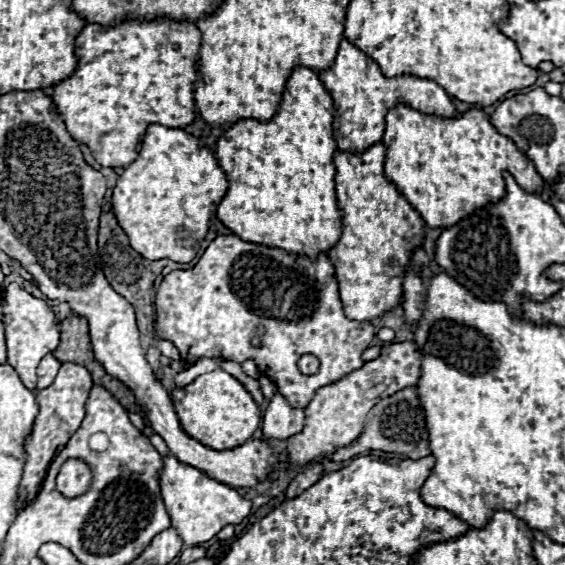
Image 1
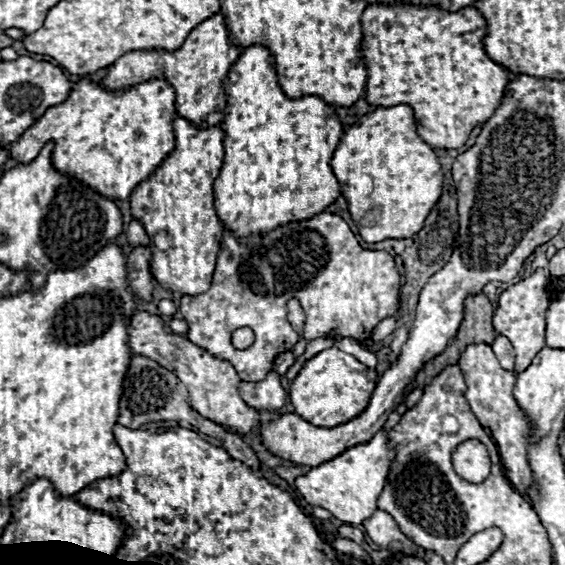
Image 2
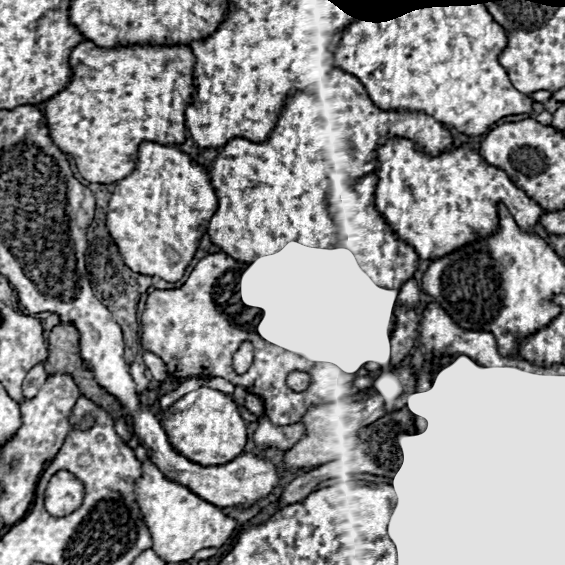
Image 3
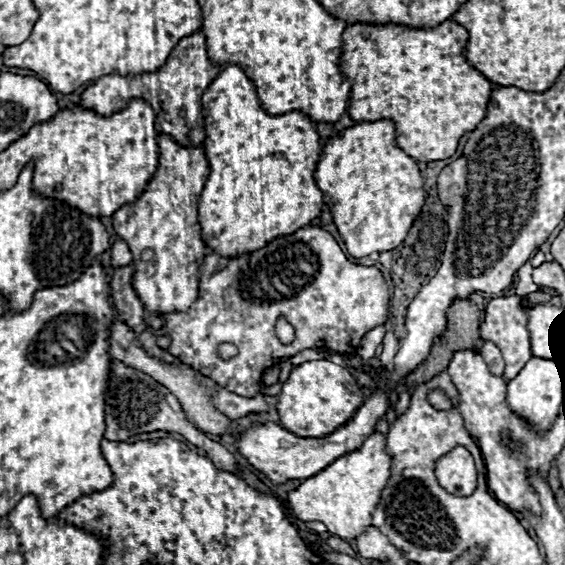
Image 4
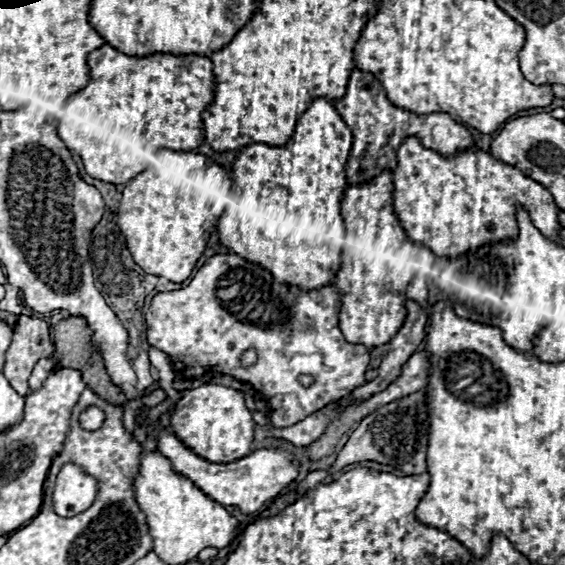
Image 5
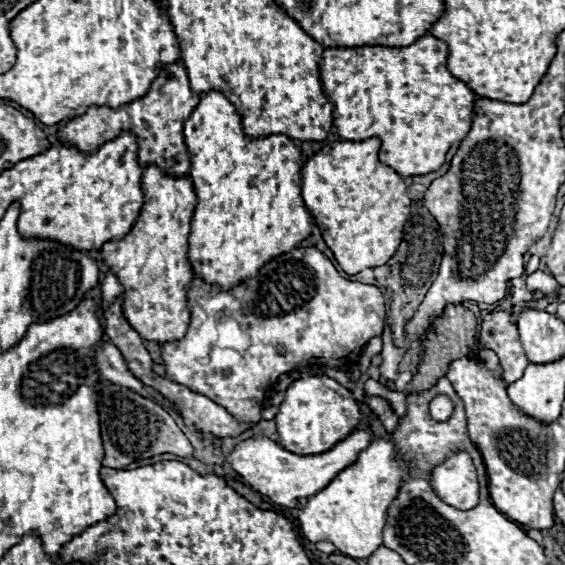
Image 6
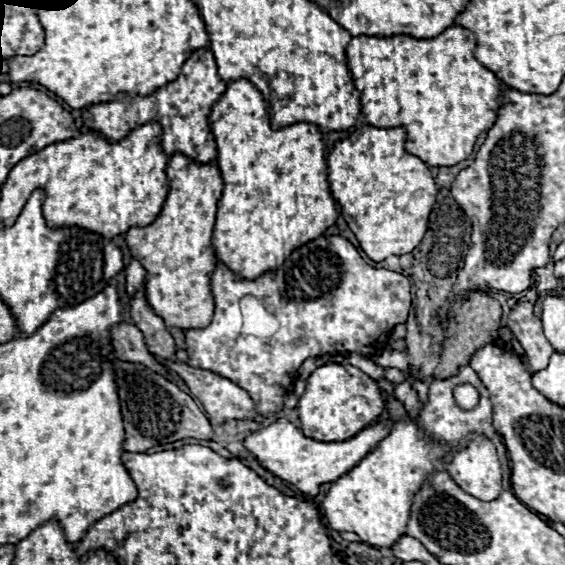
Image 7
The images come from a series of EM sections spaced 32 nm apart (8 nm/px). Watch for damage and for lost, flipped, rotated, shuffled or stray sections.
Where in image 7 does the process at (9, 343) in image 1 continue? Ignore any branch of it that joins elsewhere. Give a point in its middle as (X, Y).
(528, 328)

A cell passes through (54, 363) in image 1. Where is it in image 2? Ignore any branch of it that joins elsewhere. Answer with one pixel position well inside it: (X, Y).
(505, 352)

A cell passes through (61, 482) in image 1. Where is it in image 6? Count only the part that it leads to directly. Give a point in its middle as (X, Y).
(455, 480)

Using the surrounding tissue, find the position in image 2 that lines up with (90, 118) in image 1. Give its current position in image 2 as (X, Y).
(471, 101)

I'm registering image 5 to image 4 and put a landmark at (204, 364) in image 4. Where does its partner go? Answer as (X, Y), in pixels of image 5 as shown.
(327, 395)

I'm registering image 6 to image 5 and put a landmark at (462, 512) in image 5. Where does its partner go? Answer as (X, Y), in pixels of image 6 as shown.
(70, 507)

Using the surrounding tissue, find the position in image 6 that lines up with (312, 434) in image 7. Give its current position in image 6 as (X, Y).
(289, 447)

